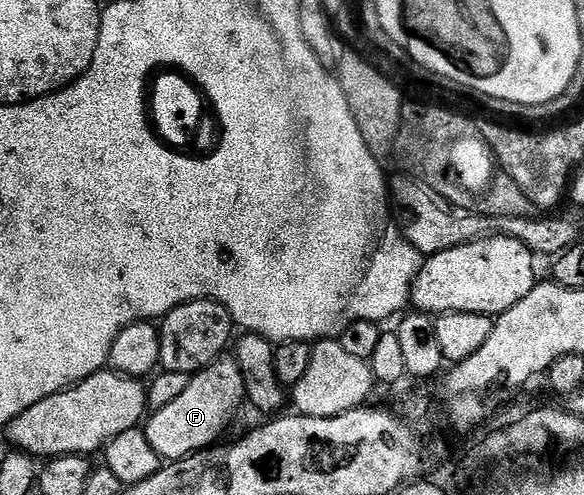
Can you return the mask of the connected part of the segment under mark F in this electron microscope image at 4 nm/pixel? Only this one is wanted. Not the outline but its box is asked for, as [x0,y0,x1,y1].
[145,357,245,462]

